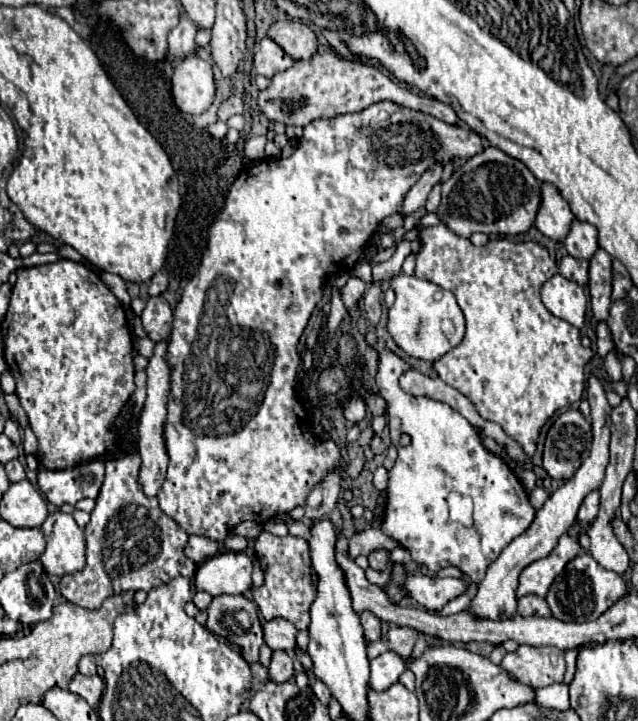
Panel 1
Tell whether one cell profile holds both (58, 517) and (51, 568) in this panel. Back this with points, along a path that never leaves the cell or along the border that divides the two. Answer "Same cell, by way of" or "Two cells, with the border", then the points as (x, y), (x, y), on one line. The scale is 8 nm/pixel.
Same cell, by way of (57, 539), (50, 560)

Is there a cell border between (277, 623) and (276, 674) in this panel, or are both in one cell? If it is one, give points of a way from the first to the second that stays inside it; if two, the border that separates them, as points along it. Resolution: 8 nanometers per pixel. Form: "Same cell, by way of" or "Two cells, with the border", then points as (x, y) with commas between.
Two cells, with the border (273, 651), (283, 650), (284, 652), (287, 652), (292, 655)

